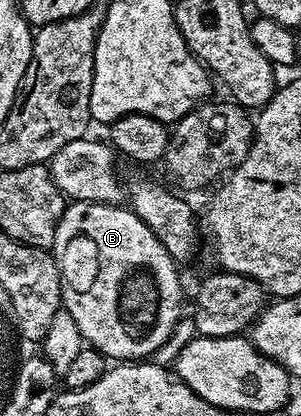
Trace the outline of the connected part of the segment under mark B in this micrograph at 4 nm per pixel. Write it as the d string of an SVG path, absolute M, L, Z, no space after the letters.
M68 202L63 208L63 216L55 230L53 254L55 264L59 267L61 297L63 298L62 310L67 311L69 317L73 317L73 325L77 325L79 338L88 348L95 348L111 361L143 361L148 357L154 356L155 351L165 345L181 318L181 312L179 312L179 275L175 272L177 264L174 259L169 257L165 245L161 245L161 241L157 241L157 237L153 237L151 230L135 216L134 211L126 206L112 205L110 203Z

